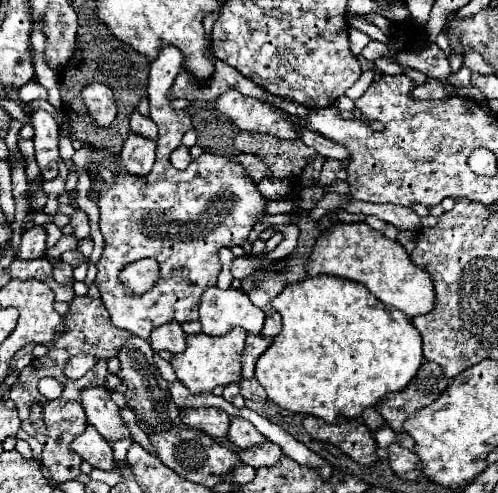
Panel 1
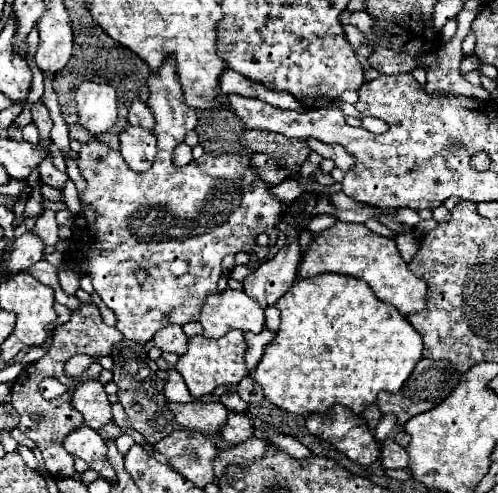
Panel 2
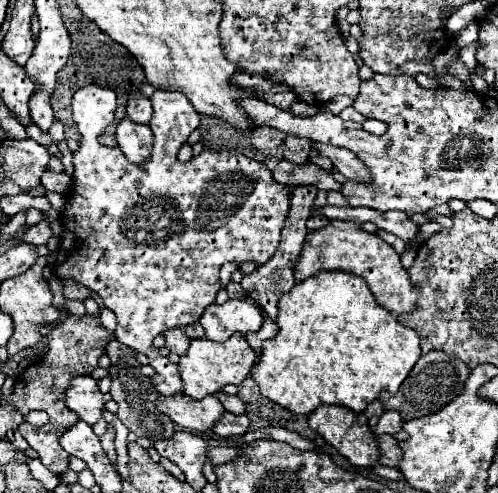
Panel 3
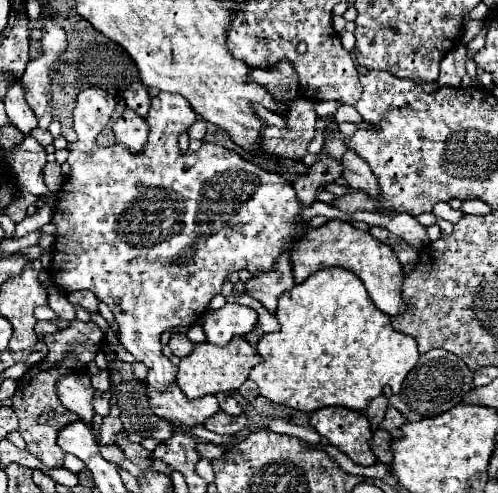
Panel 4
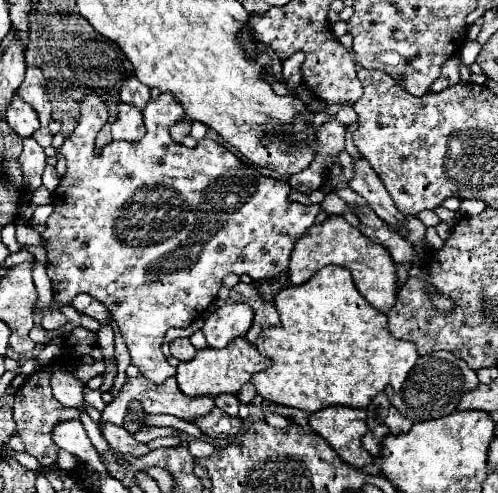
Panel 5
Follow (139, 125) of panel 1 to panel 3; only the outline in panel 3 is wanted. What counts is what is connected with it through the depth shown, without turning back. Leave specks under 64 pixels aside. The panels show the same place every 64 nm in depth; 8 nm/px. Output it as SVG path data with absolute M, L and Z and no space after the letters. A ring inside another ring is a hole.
M134 92L130 94L130 100L128 100L128 106L126 106L126 114L132 122L136 124L150 124L152 120L152 106L150 106L150 100L146 96L142 96L140 92Z

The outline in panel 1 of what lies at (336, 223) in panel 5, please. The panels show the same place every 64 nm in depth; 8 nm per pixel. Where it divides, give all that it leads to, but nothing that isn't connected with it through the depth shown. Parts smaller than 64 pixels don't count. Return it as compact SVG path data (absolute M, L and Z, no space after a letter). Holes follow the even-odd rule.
M338 222L330 230L326 230L314 244L314 252L306 264L306 272L308 276L332 274L344 280L358 282L366 286L370 294L376 296L382 304L404 312L410 320L432 312L432 304L436 304L432 276L428 276L424 268L416 268L416 264L410 262L410 254L400 242L386 238L382 232L370 228L366 222Z

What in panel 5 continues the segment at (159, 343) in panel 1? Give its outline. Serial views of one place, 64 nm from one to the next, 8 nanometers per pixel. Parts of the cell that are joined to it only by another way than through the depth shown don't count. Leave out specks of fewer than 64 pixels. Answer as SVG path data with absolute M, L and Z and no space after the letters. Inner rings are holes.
M176 338L170 344L170 354L178 360L192 360L194 354L196 354L196 348L190 344L188 338Z

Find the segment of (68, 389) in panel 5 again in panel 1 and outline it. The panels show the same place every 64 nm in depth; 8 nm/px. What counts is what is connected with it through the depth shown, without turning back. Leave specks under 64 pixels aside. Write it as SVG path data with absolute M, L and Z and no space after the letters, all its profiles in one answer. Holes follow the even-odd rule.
M104 386L86 388L80 396L80 402L86 410L88 424L92 424L104 440L108 440L110 444L114 444L116 440L134 442L130 428L124 424L120 416L120 408L112 402L110 392L104 390Z

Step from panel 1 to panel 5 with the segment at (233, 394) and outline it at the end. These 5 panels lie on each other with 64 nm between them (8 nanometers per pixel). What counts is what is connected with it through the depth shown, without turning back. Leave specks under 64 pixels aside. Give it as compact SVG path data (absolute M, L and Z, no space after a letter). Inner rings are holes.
M220 394L220 396L216 396L214 398L214 402L216 402L216 406L220 408L220 410L224 410L228 416L238 416L238 398L236 396L232 396L232 394Z

